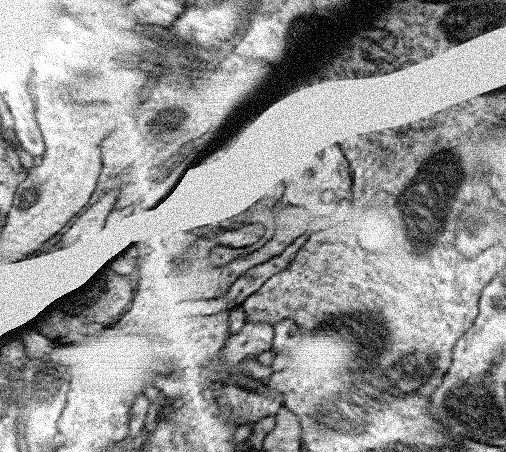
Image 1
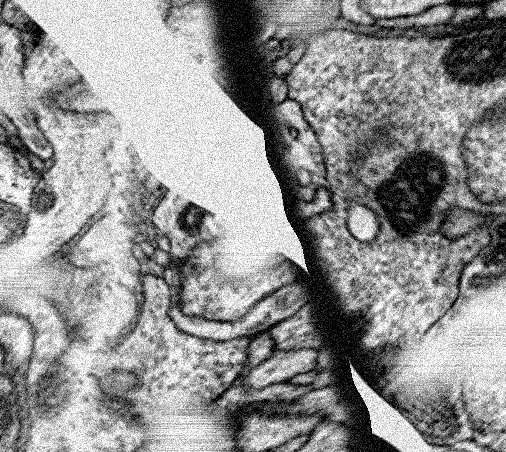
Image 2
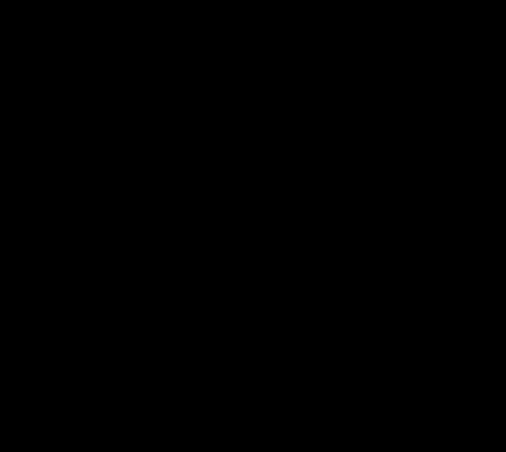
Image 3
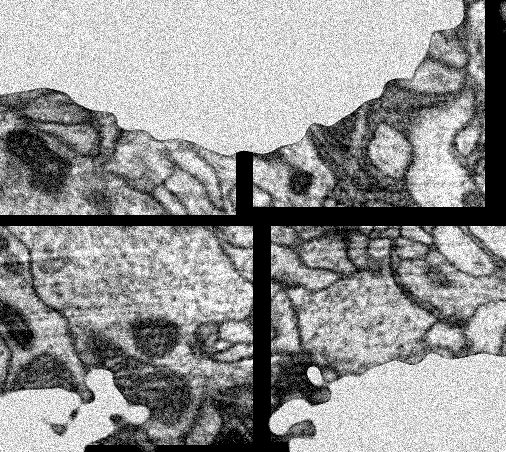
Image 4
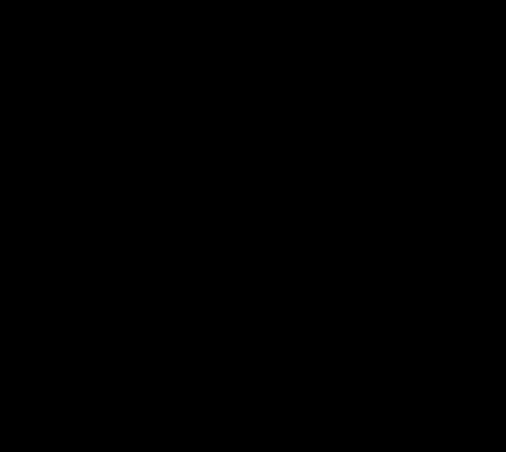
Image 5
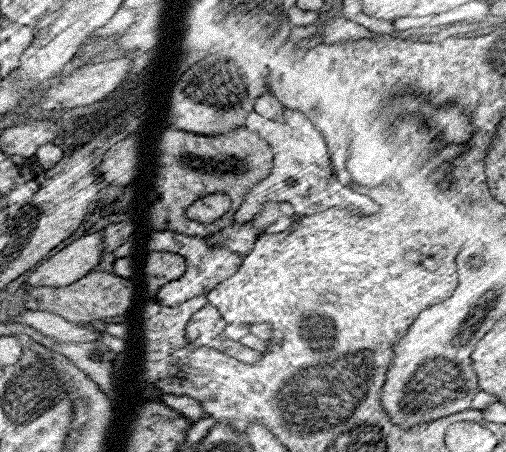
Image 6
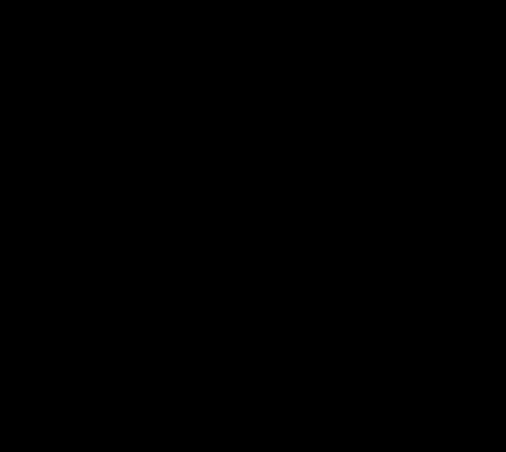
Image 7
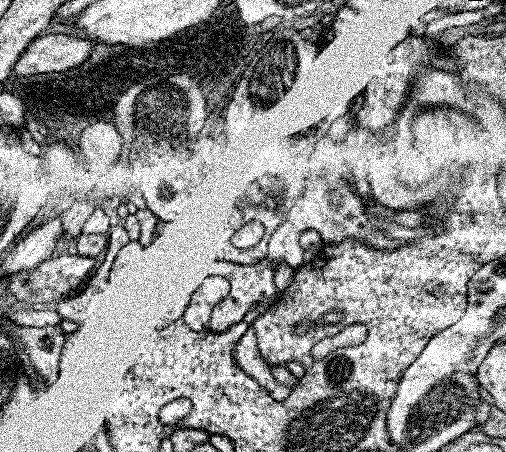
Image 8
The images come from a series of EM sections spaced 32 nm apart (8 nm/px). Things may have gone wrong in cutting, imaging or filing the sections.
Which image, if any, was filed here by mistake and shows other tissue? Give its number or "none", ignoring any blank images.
none

